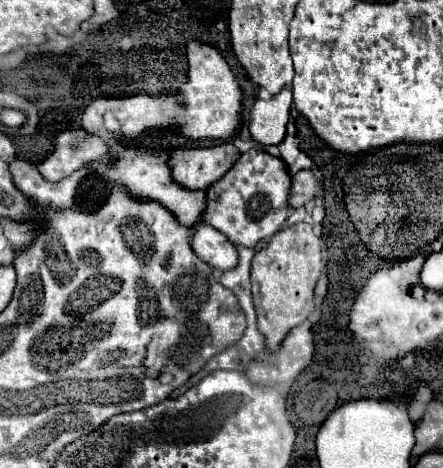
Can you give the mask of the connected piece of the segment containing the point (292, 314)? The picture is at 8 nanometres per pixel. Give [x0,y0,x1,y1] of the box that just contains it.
[251,223,321,349]

